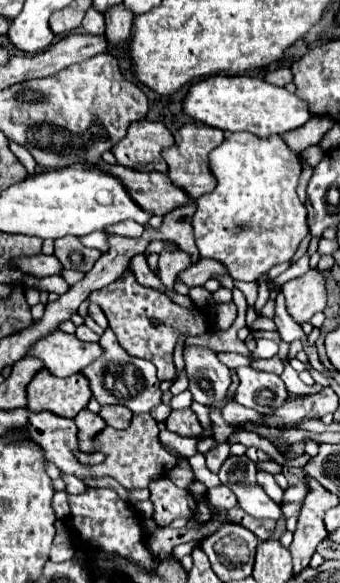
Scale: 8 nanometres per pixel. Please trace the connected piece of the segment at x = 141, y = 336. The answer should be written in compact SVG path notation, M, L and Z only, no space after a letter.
M125 269L123 275L115 279L109 287L93 291L89 295L89 301L97 303L103 309L109 321L109 327L115 331L119 345L133 357L149 359L157 367L157 377L161 381L165 379L171 381L175 377L173 351L175 351L177 339L205 335L211 329L207 311L199 309L197 305L193 305L191 309L173 305L173 301L165 293L139 285L131 269Z

